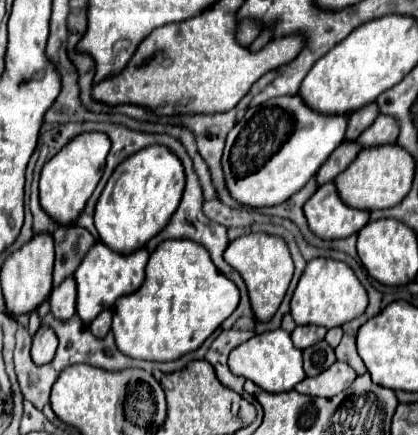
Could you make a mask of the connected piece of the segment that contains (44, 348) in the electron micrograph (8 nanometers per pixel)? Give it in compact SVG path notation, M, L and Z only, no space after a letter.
M39 328L39 332L33 338L33 348L31 348L31 360L37 366L49 364L55 356L57 350L57 338L53 334L53 330L49 328Z

